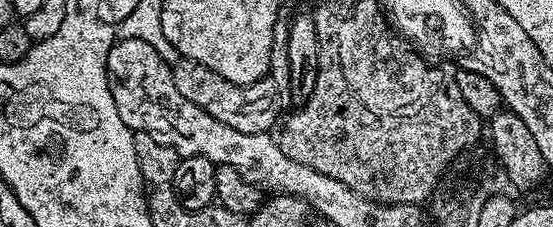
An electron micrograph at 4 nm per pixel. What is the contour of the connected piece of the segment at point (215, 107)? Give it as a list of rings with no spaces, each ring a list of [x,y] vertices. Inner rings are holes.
[[[184,57],[178,58],[177,62],[172,64],[172,69],[175,89],[179,89],[179,93],[183,93],[183,97],[187,97],[187,101],[191,101],[191,105],[199,105],[199,109],[203,109],[203,113],[211,113],[211,117],[223,121],[223,125],[231,125],[231,129],[239,129],[239,133],[269,133],[274,130],[272,127],[273,122],[277,119],[278,84],[272,78],[260,79],[258,83],[227,81],[223,77],[219,77],[219,73],[207,69],[207,65],[199,65],[194,59]]]

